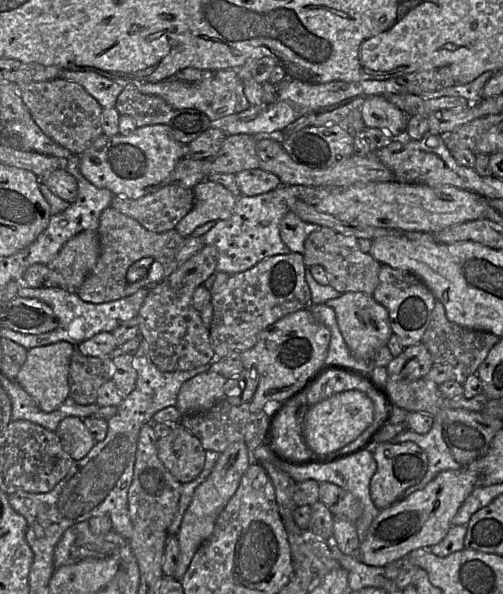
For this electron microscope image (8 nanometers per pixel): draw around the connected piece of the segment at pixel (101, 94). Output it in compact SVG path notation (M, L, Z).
M64 69L60 77L83 86L103 108L115 108L117 98L124 88L123 82L91 70Z

